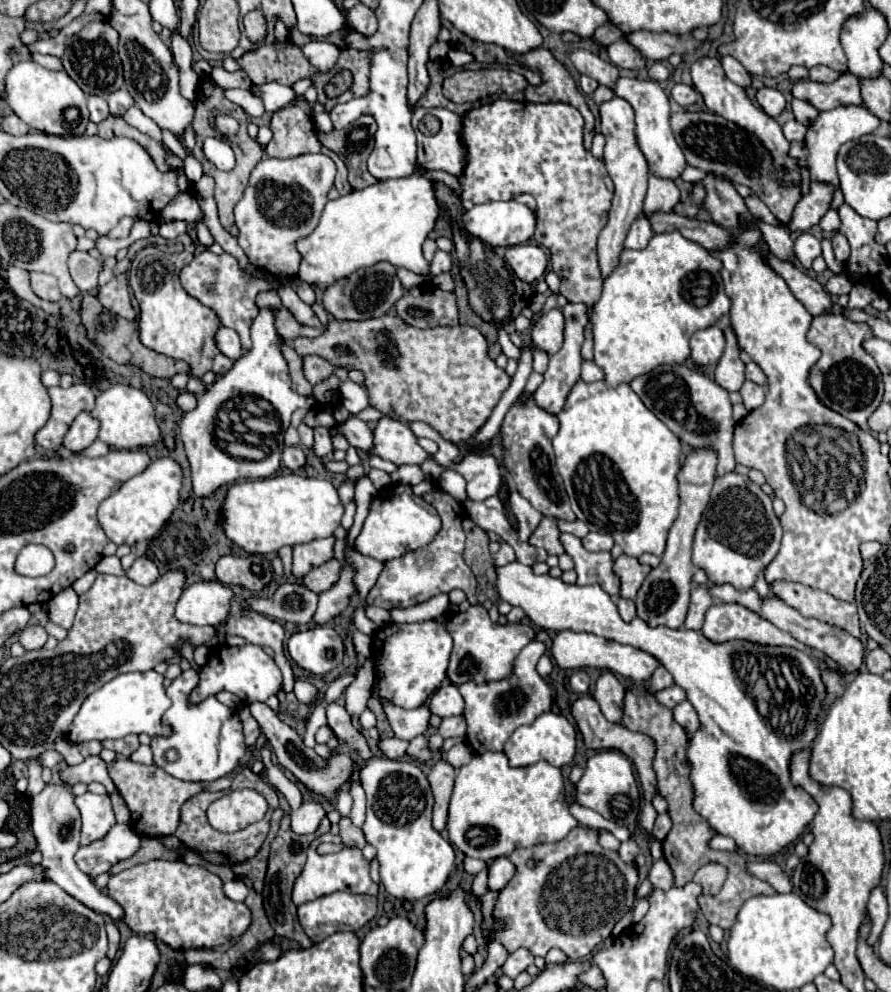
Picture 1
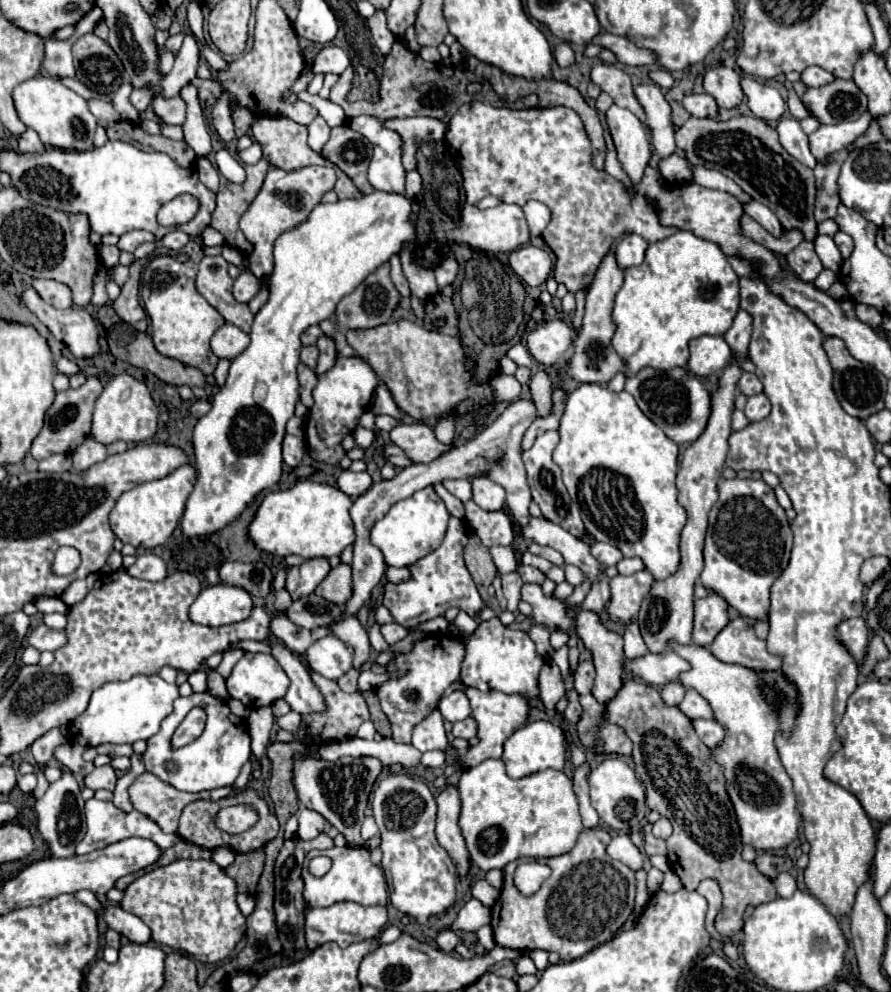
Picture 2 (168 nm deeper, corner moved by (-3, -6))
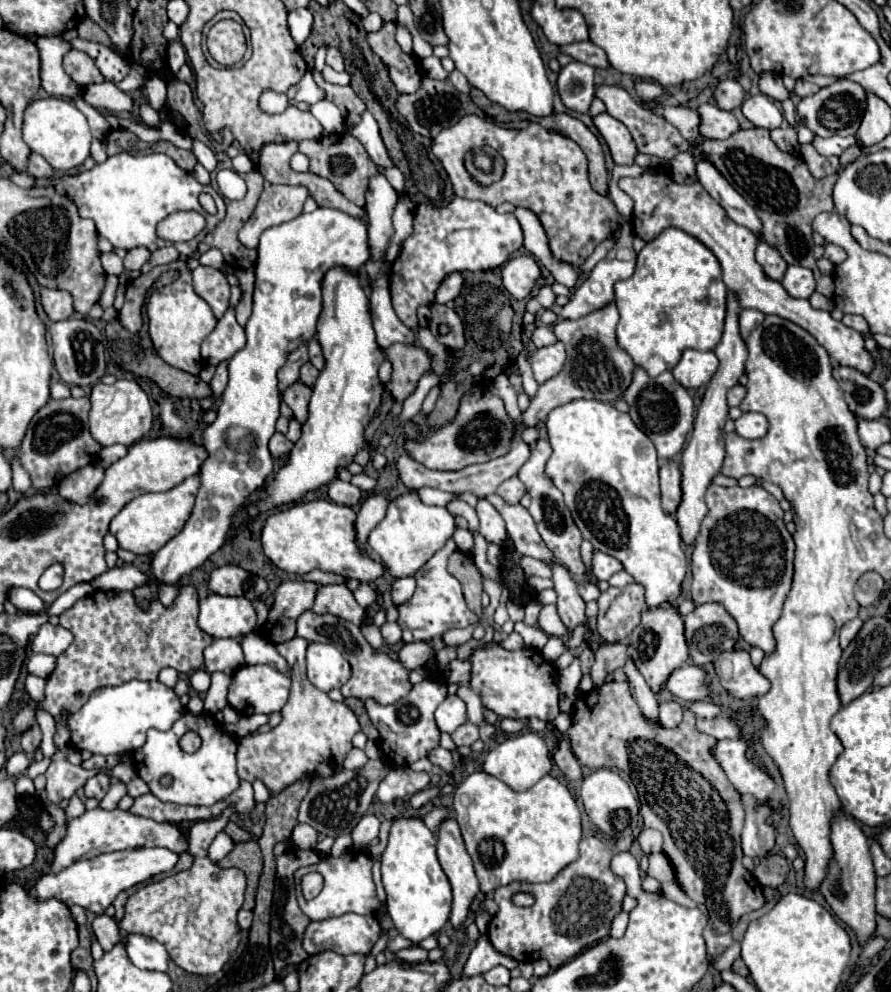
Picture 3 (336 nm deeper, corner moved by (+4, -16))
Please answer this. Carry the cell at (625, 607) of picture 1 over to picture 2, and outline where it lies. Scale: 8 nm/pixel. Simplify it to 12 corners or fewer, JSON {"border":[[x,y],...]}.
{"border":[[634,622],[624,630],[624,656],[628,660],[648,654]]}

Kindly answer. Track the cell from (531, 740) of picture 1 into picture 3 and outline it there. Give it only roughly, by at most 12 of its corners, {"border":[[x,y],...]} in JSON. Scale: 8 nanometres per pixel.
{"border":[[513,736],[483,770],[523,792],[551,772],[545,738]]}

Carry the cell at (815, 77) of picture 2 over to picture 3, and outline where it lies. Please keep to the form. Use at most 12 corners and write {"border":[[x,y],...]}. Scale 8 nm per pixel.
{"border":[[797,80],[795,94],[799,98],[811,96],[819,90],[817,84]]}

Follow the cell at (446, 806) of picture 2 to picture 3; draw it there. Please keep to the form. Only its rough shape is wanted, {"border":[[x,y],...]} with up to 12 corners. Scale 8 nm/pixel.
{"border":[[459,824],[439,826],[437,856],[453,890],[451,924],[479,892]]}

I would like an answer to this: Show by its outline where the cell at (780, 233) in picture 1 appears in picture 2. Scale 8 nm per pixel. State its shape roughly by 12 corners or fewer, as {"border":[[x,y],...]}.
{"border":[[750,200],[742,204],[758,224],[772,236],[784,232],[776,214],[762,202]]}

